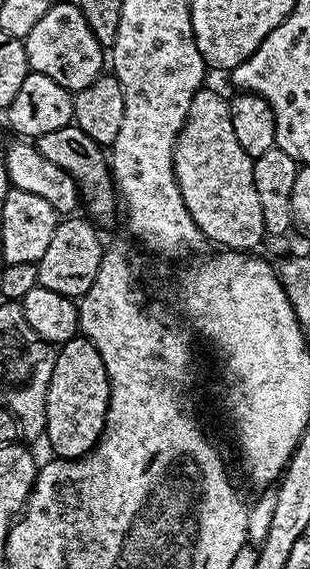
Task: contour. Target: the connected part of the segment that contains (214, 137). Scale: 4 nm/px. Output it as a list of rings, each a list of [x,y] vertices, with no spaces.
[[[204,87],[193,95],[193,103],[189,103],[189,115],[179,132],[173,155],[175,164],[175,182],[179,185],[181,199],[193,215],[193,223],[202,231],[208,242],[216,241],[216,246],[227,251],[255,251],[265,240],[263,228],[265,219],[261,219],[261,202],[257,200],[257,187],[253,187],[252,157],[245,155],[241,143],[237,143],[237,131],[233,131],[233,119],[228,98],[214,93],[210,87]]]

